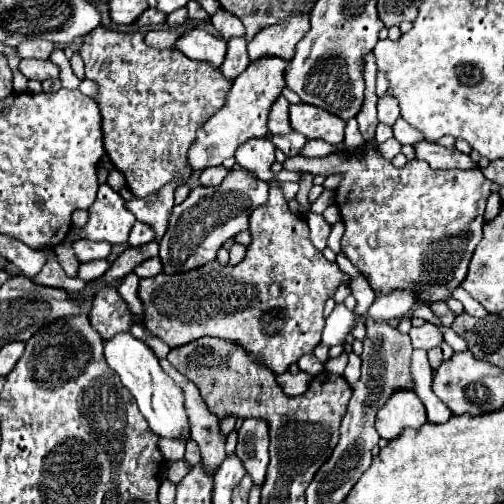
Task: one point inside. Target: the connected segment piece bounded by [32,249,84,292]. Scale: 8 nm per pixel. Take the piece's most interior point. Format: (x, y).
(51, 275)

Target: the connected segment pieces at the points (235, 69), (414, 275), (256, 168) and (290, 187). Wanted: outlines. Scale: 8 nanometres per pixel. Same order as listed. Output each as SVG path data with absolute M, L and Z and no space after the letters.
M232 37L232 41L228 41L226 59L220 67L222 73L228 79L236 79L248 65L250 65L250 57L246 51L246 39L244 37Z
M368 145L360 147L354 153L332 153L322 159L290 157L282 165L288 171L310 171L312 175L330 175L344 171L344 179L336 189L336 205L340 207L340 215L346 225L342 251L352 261L352 265L368 277L376 293L416 289L420 301L434 303L448 299L450 291L464 279L474 247L482 237L484 207L494 185L494 181L488 181L484 177L480 167L468 171L434 171L426 161L414 159L396 169L378 153L378 149L372 149Z
M266 137L252 139L244 145L240 145L240 149L236 149L234 157L236 157L238 165L252 171L258 179L268 181L274 177L274 173L270 171L270 165L274 163L274 145L270 139L266 139Z
M273 178L272 180L270 180L268 182L269 185L275 185L278 186L284 197L286 198L287 201L291 200L292 198L294 198L299 190L299 184L298 183L294 183L294 182L283 182L283 181L279 181L276 178Z

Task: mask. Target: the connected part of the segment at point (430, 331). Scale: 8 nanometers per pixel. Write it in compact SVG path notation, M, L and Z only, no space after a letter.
M426 321L422 327L412 327L410 339L412 339L414 349L426 349L426 351L444 343L444 335L442 335L440 327L430 321Z

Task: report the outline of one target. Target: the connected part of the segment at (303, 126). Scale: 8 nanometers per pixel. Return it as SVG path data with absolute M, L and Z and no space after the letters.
M308 103L290 105L290 125L306 139L324 139L332 145L344 139L344 121L324 109Z

